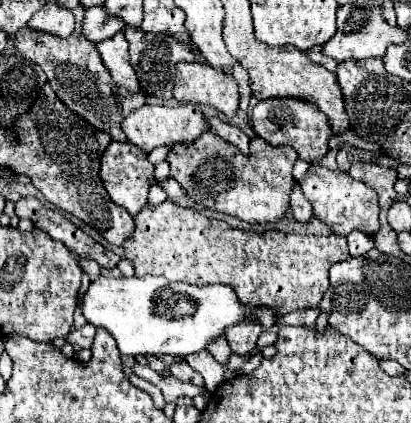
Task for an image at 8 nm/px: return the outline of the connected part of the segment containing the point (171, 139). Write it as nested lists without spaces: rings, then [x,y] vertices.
[[[146,104],[138,110],[132,110],[122,122],[122,132],[126,134],[128,142],[136,144],[146,154],[150,154],[158,146],[174,146],[178,142],[190,144],[192,140],[196,140],[206,130],[208,130],[208,122],[204,120],[202,112],[192,104],[180,104],[180,106],[174,106],[174,108],[148,106]]]

